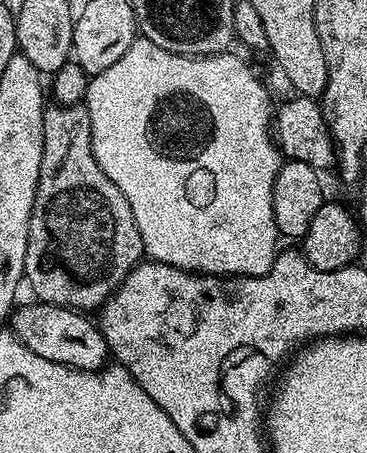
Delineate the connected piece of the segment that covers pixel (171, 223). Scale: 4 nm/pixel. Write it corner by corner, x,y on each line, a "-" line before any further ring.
143,39
133,41
132,46
126,51
126,55
122,55
122,59
118,59
118,63
113,63
111,67
106,67
106,71
95,74
88,82
88,95
86,98
86,108
90,115
90,131
92,132
92,150
94,151
94,159
98,163
98,167
102,167
102,171
110,179
110,183
114,183
114,187
118,187
118,191
122,191
122,195
126,195
126,199
130,203
130,207
134,211
134,223
138,223
138,231
142,235
142,243
144,244
145,254
153,261
161,261
167,265
173,265
179,269
186,269
193,273
202,273
205,275
235,275
237,277
261,277
266,275
272,269
272,264
276,262
278,256
278,248
276,249
276,241
278,242
278,234
276,232
276,224
274,223
274,179
278,175
282,164
282,154
274,140
274,101
268,98
268,89
262,82
256,78
256,73
243,61
240,57
235,57
235,52
225,51
223,53
211,53
209,57
187,57
181,53
171,53
162,47
158,47
158,43
150,43

